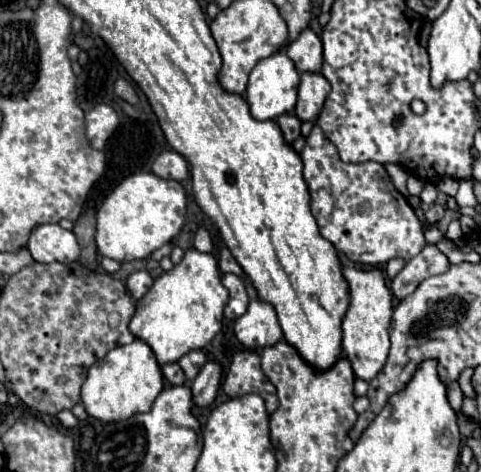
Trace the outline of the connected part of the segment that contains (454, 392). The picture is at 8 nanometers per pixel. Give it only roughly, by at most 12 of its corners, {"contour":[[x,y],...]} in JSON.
{"contour":[[453,380],[449,386],[449,402],[459,412],[463,392],[459,382]]}

